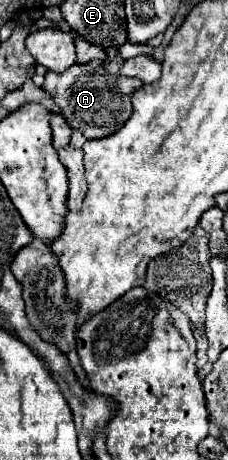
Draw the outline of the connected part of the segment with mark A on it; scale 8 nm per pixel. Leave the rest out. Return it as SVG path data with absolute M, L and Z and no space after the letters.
M119 46L107 50L107 60L91 60L87 64L73 64L69 70L57 74L47 72L43 90L55 100L61 108L61 116L67 120L71 130L81 132L87 140L107 138L115 134L131 116L131 96L137 92L143 82L139 78L123 78L121 76L123 58L119 56Z

